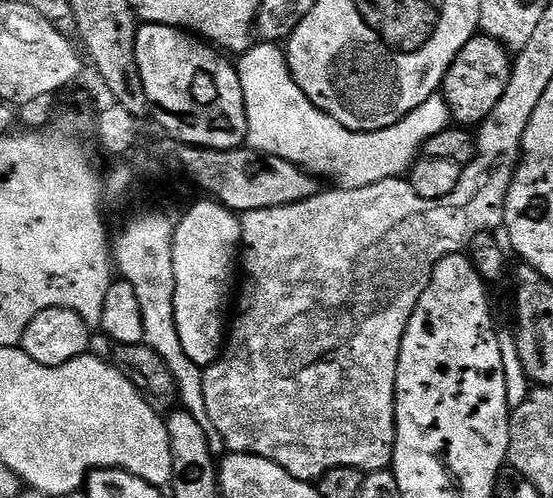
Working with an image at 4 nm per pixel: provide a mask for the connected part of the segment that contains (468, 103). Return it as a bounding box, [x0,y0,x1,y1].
[441,36,513,128]

